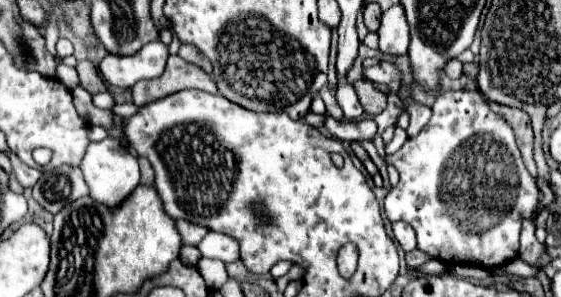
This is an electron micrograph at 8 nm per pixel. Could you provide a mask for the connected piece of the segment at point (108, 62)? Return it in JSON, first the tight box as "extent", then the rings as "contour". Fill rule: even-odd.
{"extent":[101,40,169,88],"contour":[[[153,40],[133,56],[107,54],[101,60],[103,78],[119,88],[131,88],[139,80],[157,78],[165,70],[169,58],[169,46],[161,40]]]}

